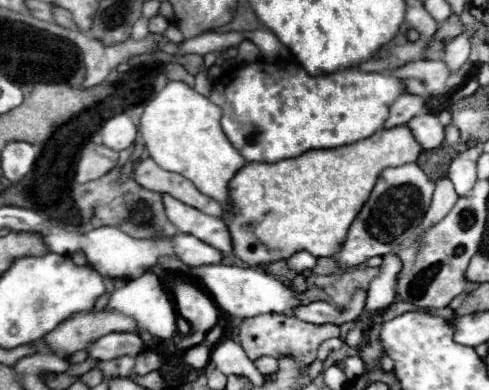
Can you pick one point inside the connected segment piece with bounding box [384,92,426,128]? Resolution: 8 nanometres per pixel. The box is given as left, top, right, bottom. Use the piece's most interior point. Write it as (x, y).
(407, 106)

